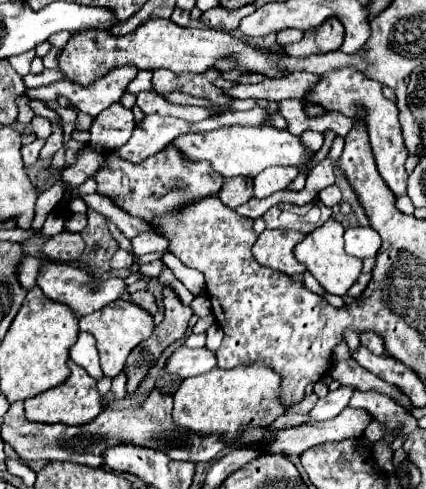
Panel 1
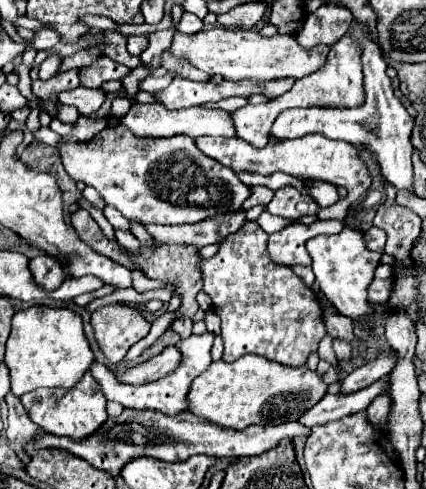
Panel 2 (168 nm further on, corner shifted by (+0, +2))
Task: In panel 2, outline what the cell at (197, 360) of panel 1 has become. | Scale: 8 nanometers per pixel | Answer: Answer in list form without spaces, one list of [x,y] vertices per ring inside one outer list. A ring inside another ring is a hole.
[[[166,347],[160,355],[152,357],[150,361],[126,369],[126,373],[122,377],[118,377],[118,381],[122,383],[132,383],[132,385],[140,385],[140,383],[150,383],[156,381],[168,373],[172,373],[174,369],[178,369],[178,365],[182,363],[182,355],[176,347]]]

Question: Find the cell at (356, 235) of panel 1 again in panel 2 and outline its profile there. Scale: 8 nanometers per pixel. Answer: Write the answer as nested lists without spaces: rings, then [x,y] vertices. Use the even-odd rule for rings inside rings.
[[[370,227],[366,233],[364,233],[364,243],[370,251],[378,251],[382,253],[384,251],[384,243],[386,243],[386,233],[378,227]]]

